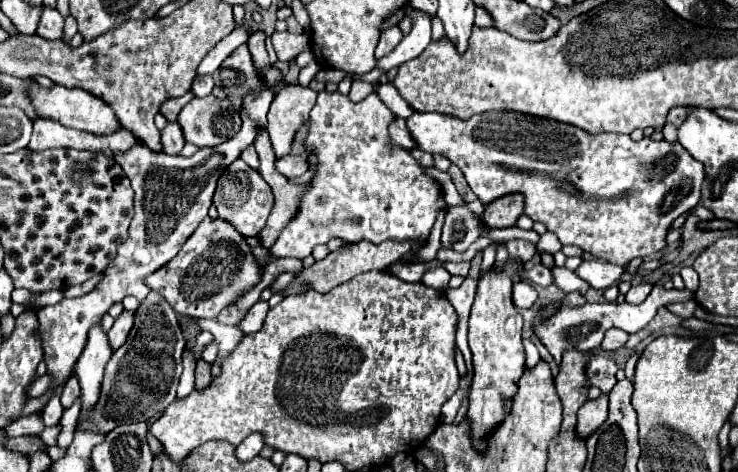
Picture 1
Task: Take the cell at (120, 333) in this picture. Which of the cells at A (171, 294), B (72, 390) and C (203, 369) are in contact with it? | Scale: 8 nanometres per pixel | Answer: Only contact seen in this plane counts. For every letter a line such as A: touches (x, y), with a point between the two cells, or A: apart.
A: apart
B: apart
C: apart

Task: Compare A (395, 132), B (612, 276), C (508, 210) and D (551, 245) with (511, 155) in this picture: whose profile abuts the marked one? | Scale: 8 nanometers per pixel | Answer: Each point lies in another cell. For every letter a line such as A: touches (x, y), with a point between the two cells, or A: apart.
A: touches (409, 133)
B: touches (605, 261)
C: touches (511, 194)
D: touches (556, 235)

